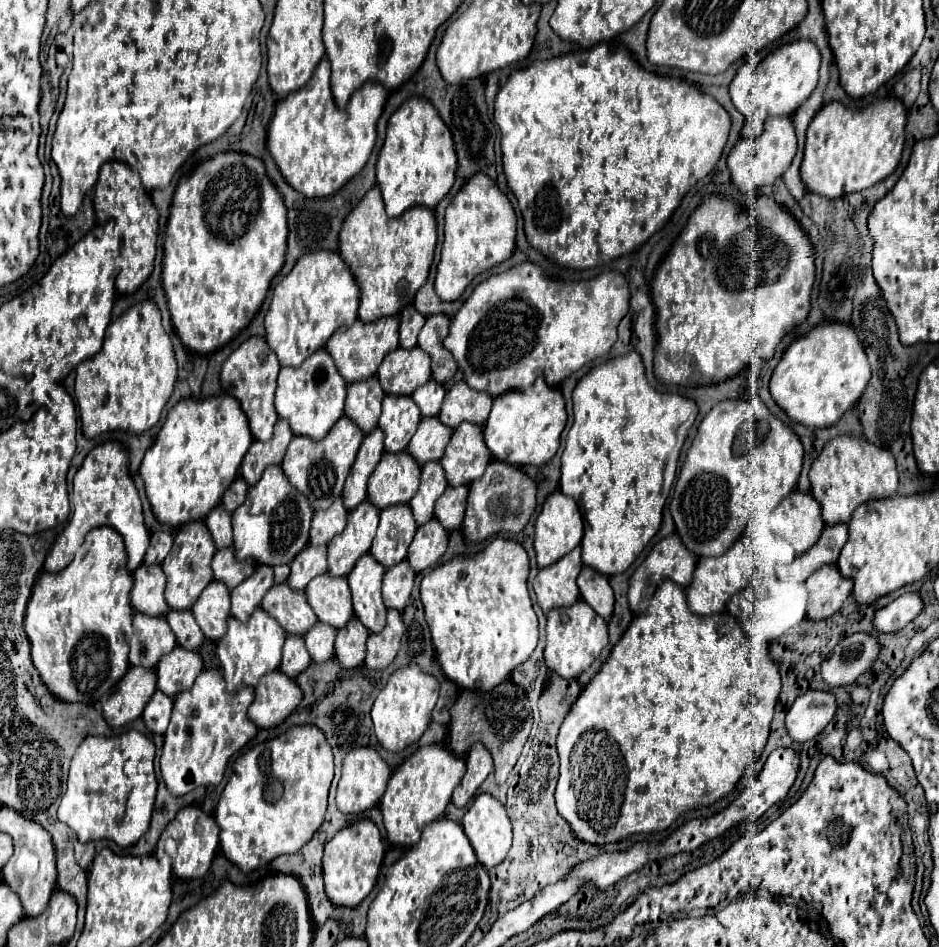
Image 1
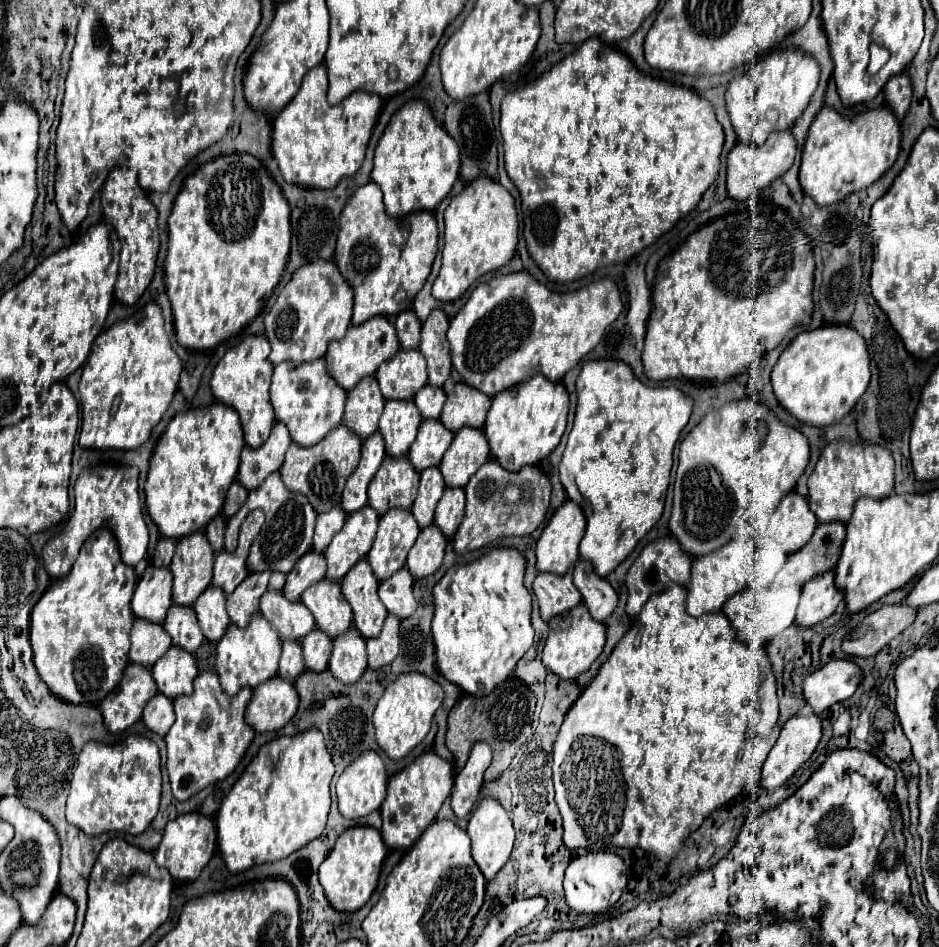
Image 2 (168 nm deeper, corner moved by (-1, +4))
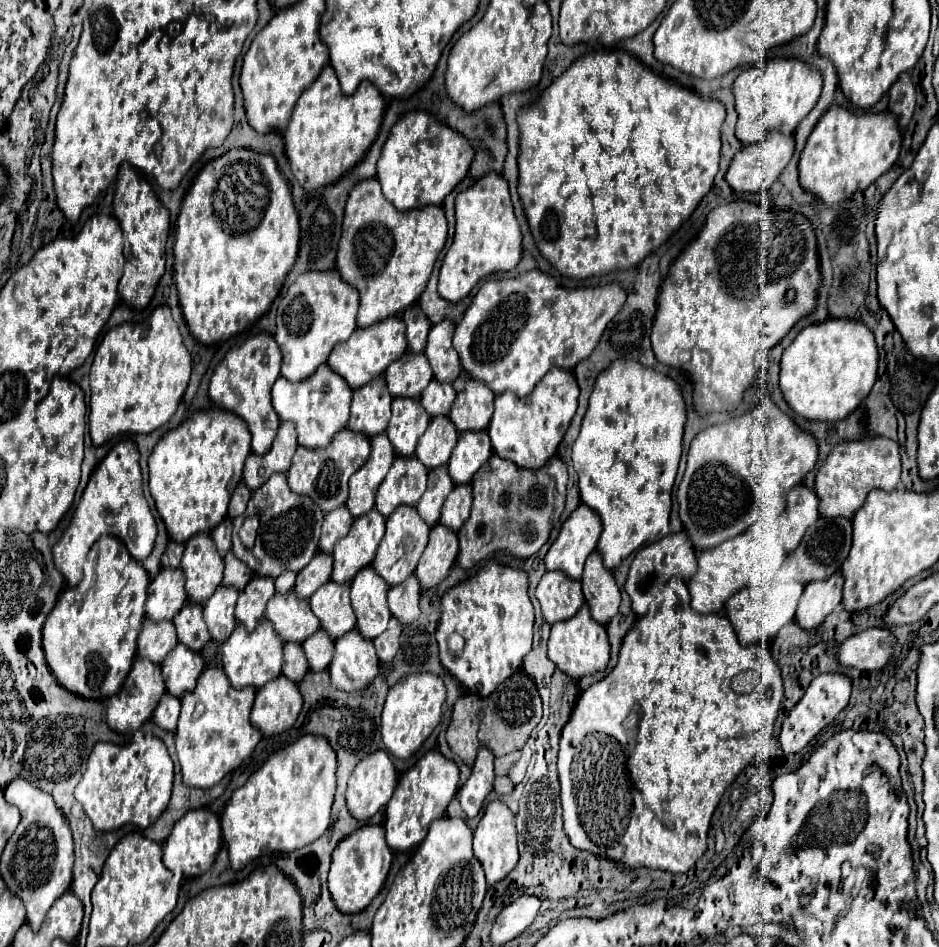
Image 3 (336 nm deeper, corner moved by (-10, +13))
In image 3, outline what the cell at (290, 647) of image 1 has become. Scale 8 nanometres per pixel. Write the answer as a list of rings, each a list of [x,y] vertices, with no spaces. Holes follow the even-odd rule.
[[[287,642],[285,644],[285,664],[283,664],[281,674],[293,682],[299,682],[299,680],[303,680],[307,670],[309,670],[309,664],[307,664],[307,658],[305,658],[301,644]]]

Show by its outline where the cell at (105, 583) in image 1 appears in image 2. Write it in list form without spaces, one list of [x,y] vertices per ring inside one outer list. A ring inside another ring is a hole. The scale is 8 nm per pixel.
[[[96,529],[88,541],[82,545],[80,557],[76,559],[72,571],[64,579],[52,581],[42,599],[36,603],[30,619],[30,643],[34,649],[34,665],[42,681],[50,691],[68,703],[86,703],[100,705],[106,693],[118,685],[122,679],[124,667],[128,665],[128,633],[134,623],[134,613],[130,607],[134,589],[136,589],[136,571],[122,563],[118,543],[110,529]]]

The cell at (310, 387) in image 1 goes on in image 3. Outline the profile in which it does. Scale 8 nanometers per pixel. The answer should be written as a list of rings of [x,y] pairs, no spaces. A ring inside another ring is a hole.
[[[321,364],[307,380],[291,382],[283,376],[273,386],[273,408],[281,420],[291,420],[297,428],[299,444],[305,448],[323,448],[331,442],[333,434],[347,426],[353,390],[341,376],[331,372],[327,364]]]

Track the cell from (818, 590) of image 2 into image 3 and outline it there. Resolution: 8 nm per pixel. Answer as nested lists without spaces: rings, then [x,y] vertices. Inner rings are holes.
[[[835,572],[835,576],[829,576],[827,580],[807,584],[797,606],[795,622],[805,630],[813,630],[815,626],[819,626],[825,620],[825,616],[829,616],[841,604],[843,600],[841,588],[843,588],[841,572]]]

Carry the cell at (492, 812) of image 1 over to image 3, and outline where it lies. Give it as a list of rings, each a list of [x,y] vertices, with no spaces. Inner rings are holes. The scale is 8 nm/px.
[[[493,800],[487,804],[477,828],[475,828],[475,838],[473,838],[473,852],[479,858],[479,862],[483,864],[485,876],[487,876],[487,884],[495,884],[499,880],[503,880],[515,866],[519,860],[519,850],[517,850],[517,828],[515,828],[515,820],[513,820],[513,812],[507,808],[505,802],[501,800]]]

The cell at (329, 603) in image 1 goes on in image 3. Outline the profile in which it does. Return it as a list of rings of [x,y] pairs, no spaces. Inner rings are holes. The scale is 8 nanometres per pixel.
[[[329,580],[311,596],[313,614],[321,620],[321,628],[325,628],[333,638],[339,638],[355,628],[355,614],[349,600],[349,582],[333,582]]]

